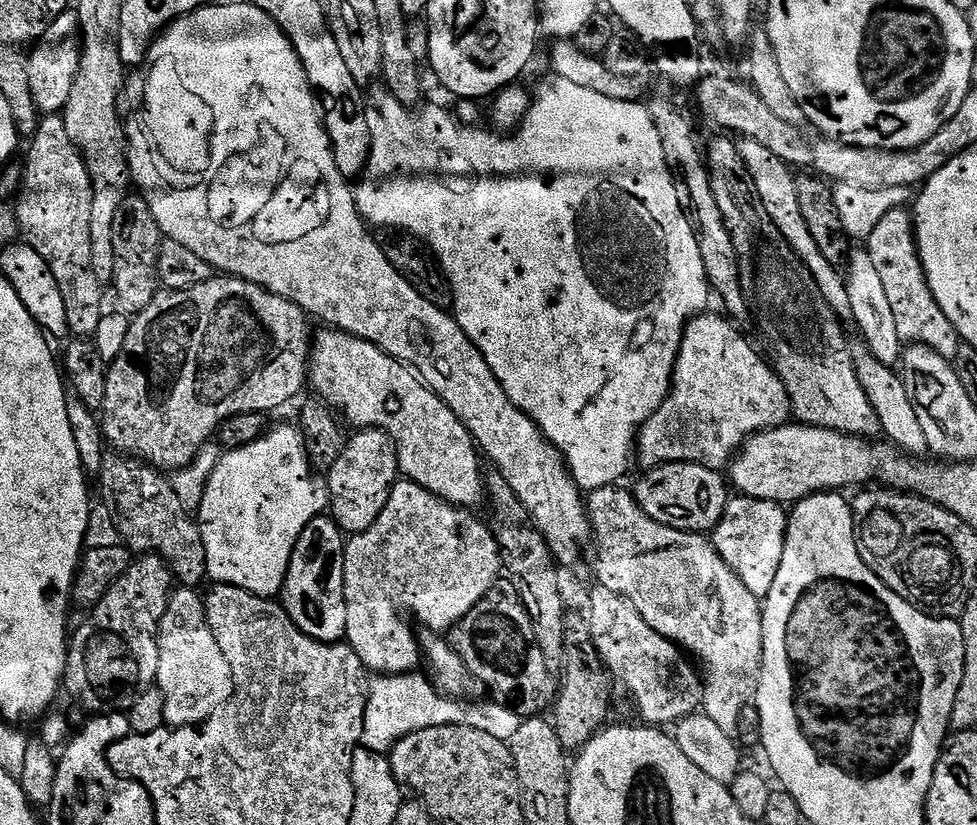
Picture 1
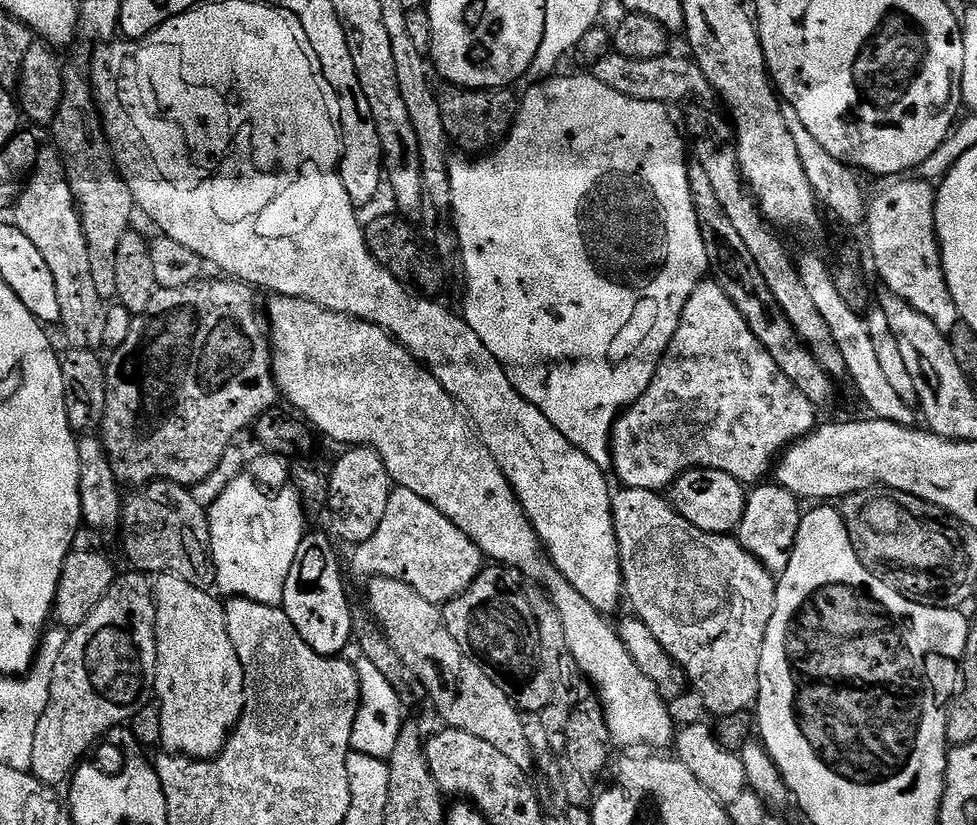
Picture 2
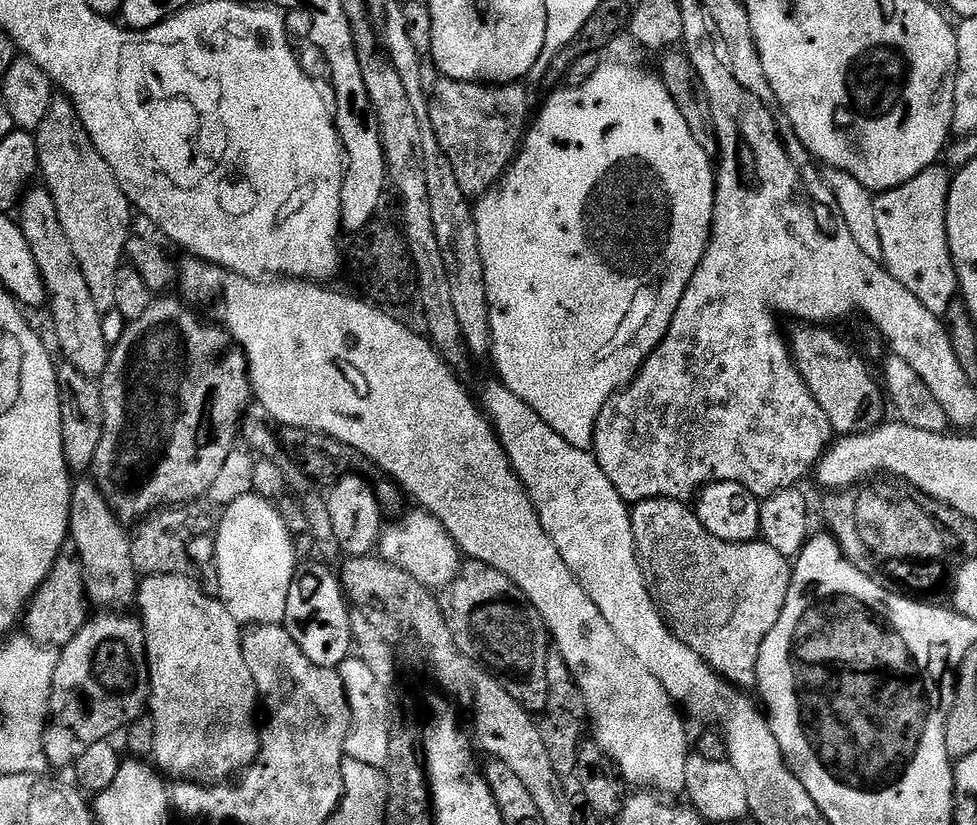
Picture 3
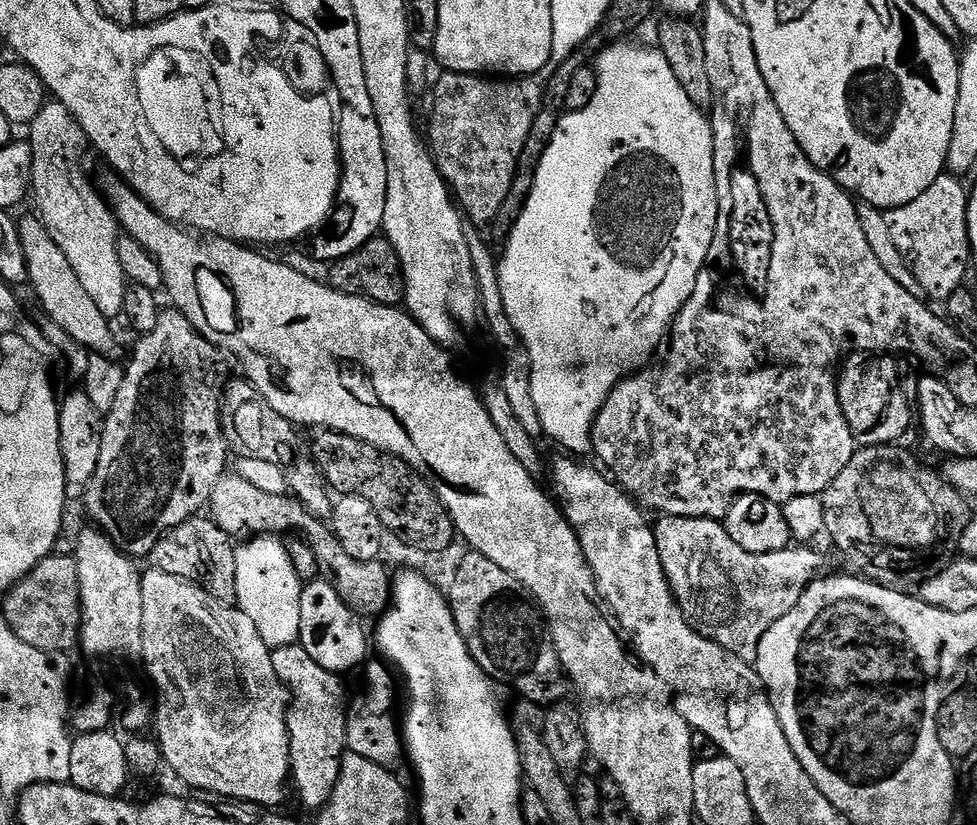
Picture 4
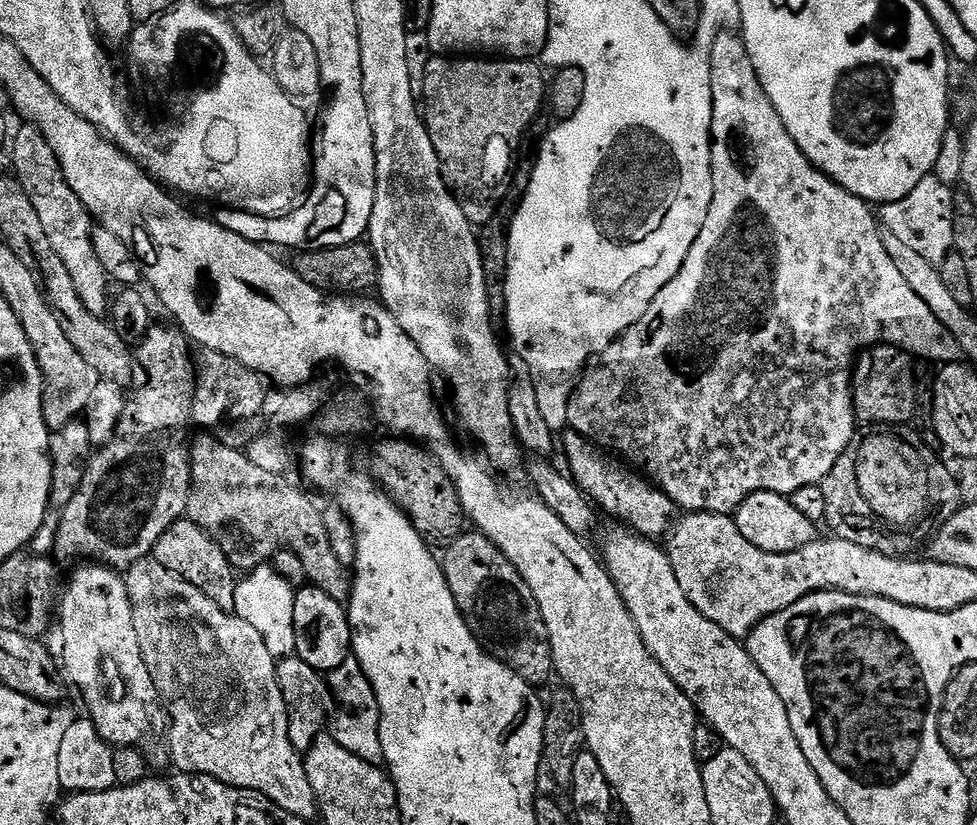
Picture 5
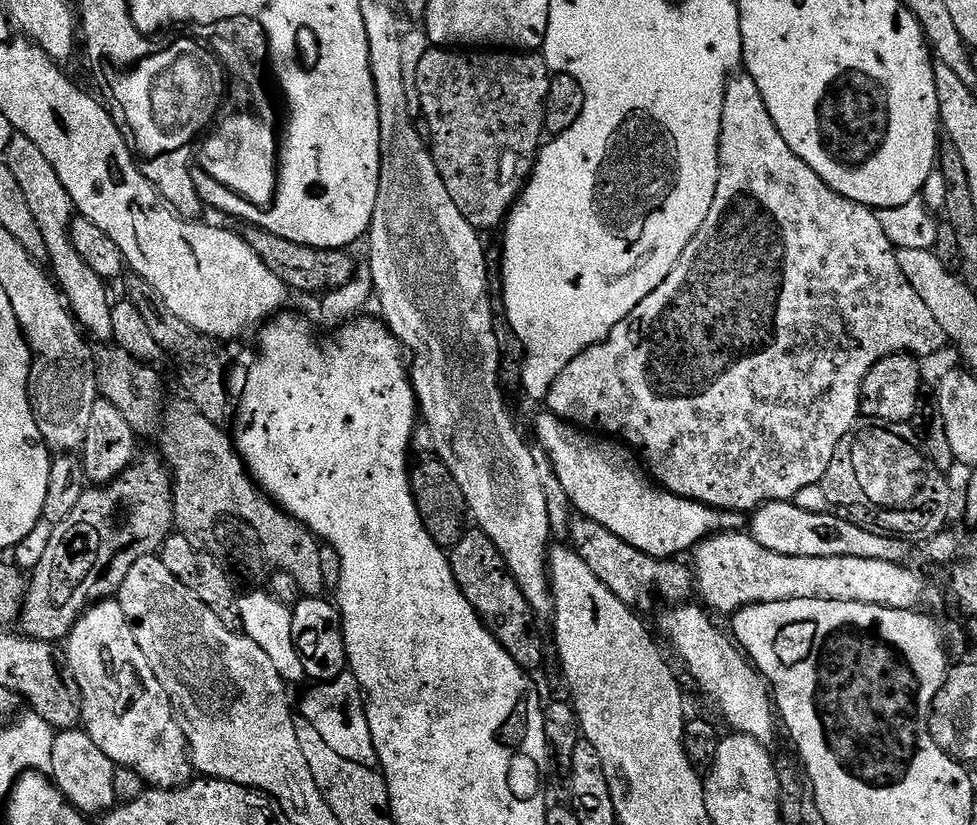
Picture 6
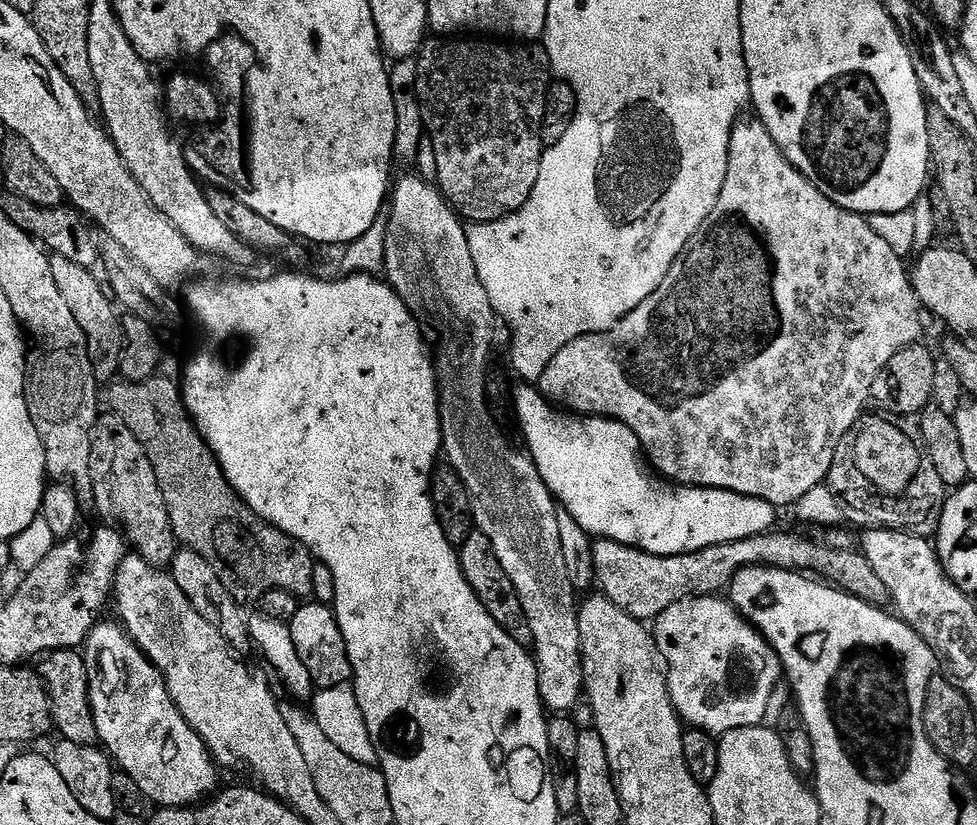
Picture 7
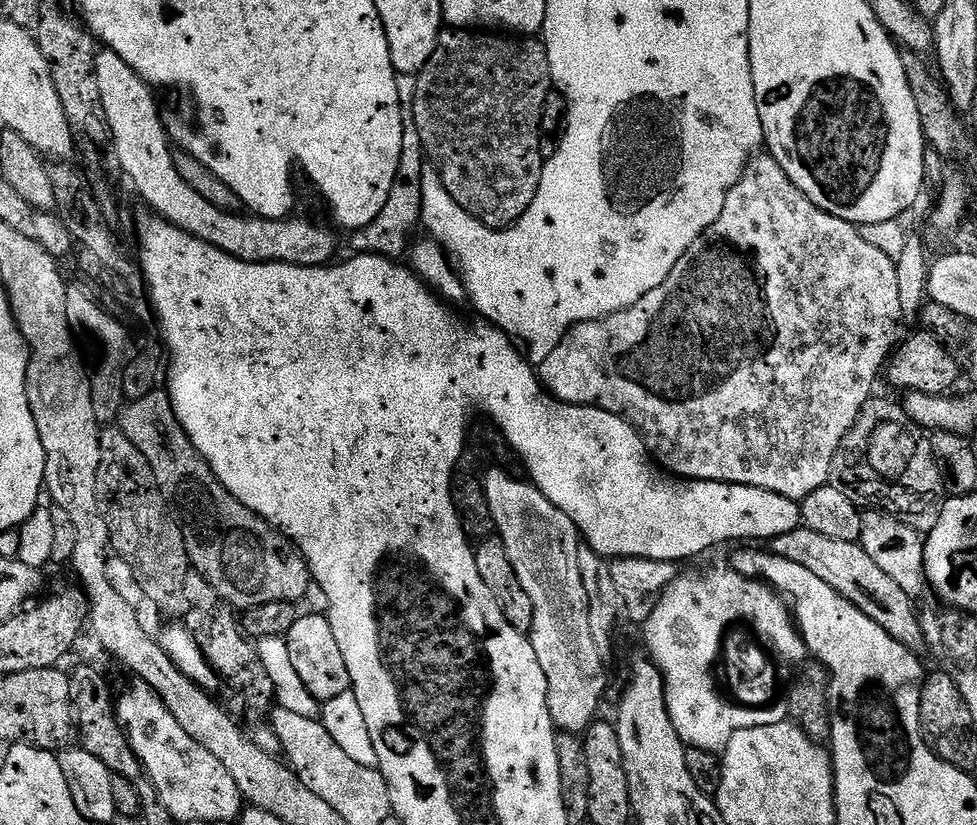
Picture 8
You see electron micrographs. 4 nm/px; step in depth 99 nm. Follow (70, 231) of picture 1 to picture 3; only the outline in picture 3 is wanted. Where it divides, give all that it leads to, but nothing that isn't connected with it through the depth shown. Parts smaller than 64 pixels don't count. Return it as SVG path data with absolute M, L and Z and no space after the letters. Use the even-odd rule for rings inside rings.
M43 186L32 190L19 201L18 223L28 245L32 247L34 262L48 291L50 308L52 304L52 324L56 327L56 340L64 351L63 359L82 370L82 374L93 378L103 377L108 371L110 345L103 338L102 313L98 306L94 306L90 286L86 286L86 278L82 278L82 270L74 258L74 252L70 250L70 242L66 242L66 234L56 218L52 195Z

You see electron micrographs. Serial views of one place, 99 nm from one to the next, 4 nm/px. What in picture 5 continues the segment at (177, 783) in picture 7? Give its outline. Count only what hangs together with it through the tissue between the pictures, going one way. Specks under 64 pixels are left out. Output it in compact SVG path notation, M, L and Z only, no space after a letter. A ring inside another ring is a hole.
M84 564L79 568L81 569L75 572L68 591L66 591L65 594L63 591L58 608L58 628L60 624L60 632L62 634L62 654L60 653L60 658L65 675L71 685L73 683L78 689L80 689L84 702L88 708L88 718L95 726L95 729L98 730L99 736L103 738L104 741L111 744L114 748L137 748L148 757L148 763L153 769L165 769L162 767L165 765L168 766L170 762L170 757L164 747L164 731L167 729L168 720L163 700L160 698L160 691L157 690L153 676L150 674L149 668L146 666L145 659L142 657L142 650L138 641L138 632L134 627L133 606L130 602L127 581L119 571L109 568L107 565Z

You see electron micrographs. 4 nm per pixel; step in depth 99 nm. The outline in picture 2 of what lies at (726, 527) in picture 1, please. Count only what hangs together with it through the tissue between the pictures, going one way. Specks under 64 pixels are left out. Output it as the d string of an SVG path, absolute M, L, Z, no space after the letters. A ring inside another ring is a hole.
M761 482L755 485L747 493L747 497L748 501L738 529L739 542L769 572L773 574L784 572L790 562L790 554L794 550L798 534L802 515L801 501L794 494L790 494L790 490L775 482Z

